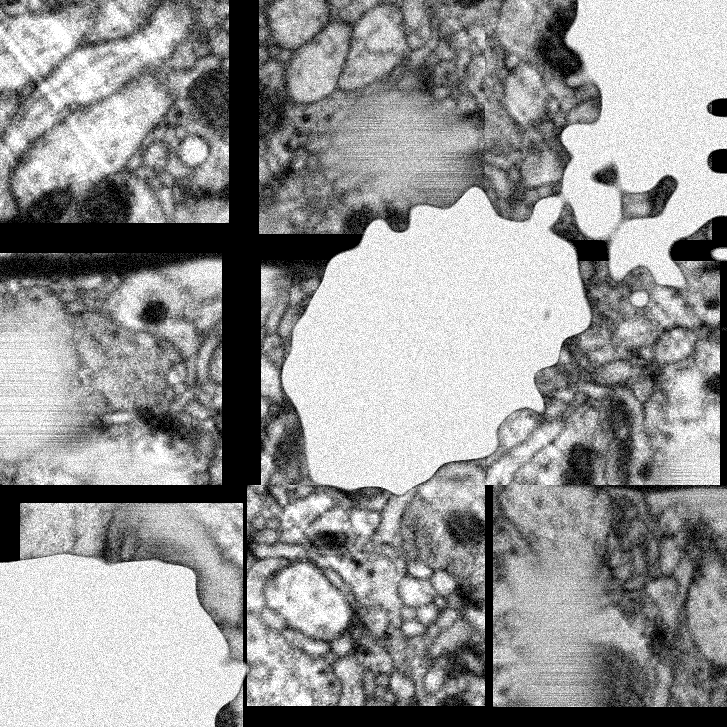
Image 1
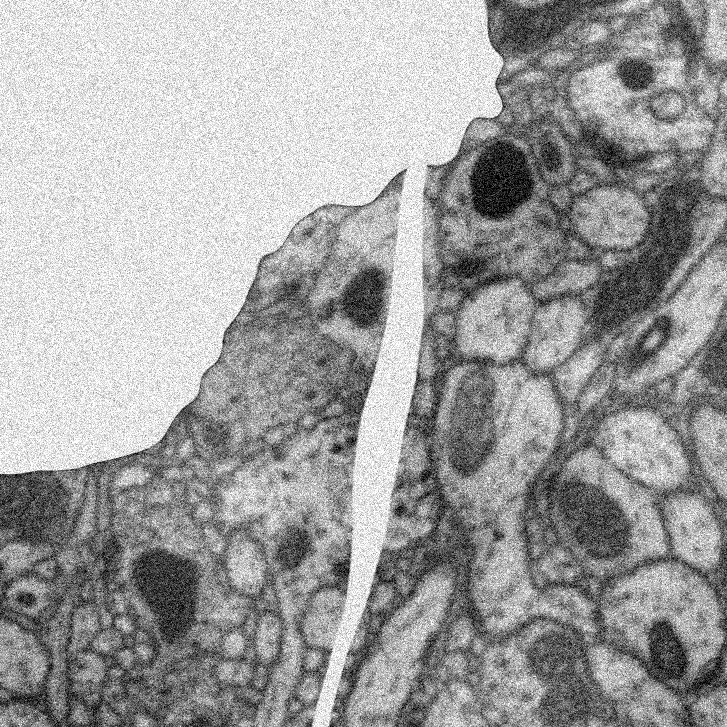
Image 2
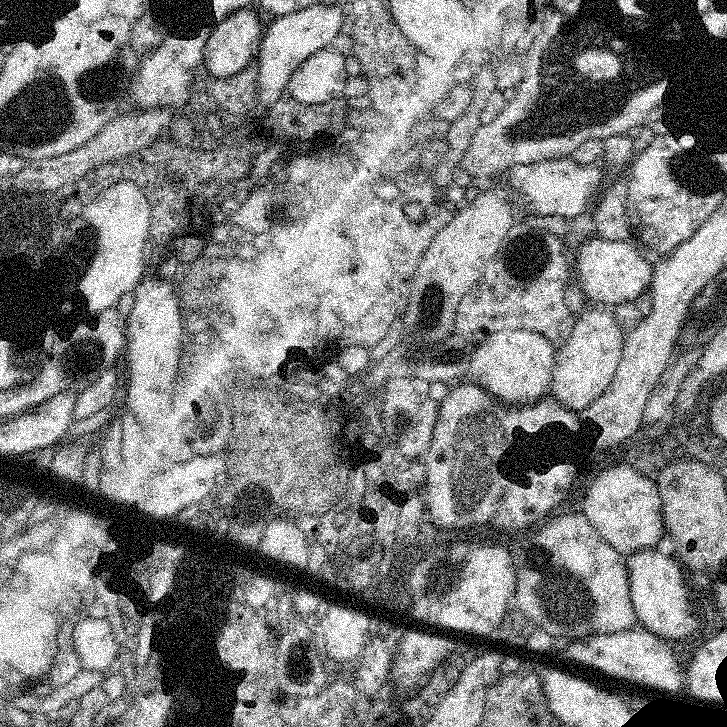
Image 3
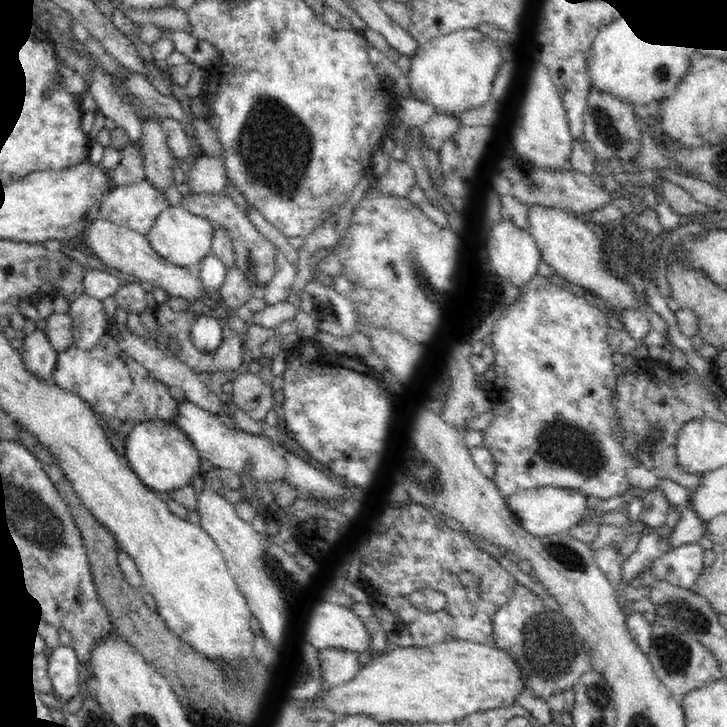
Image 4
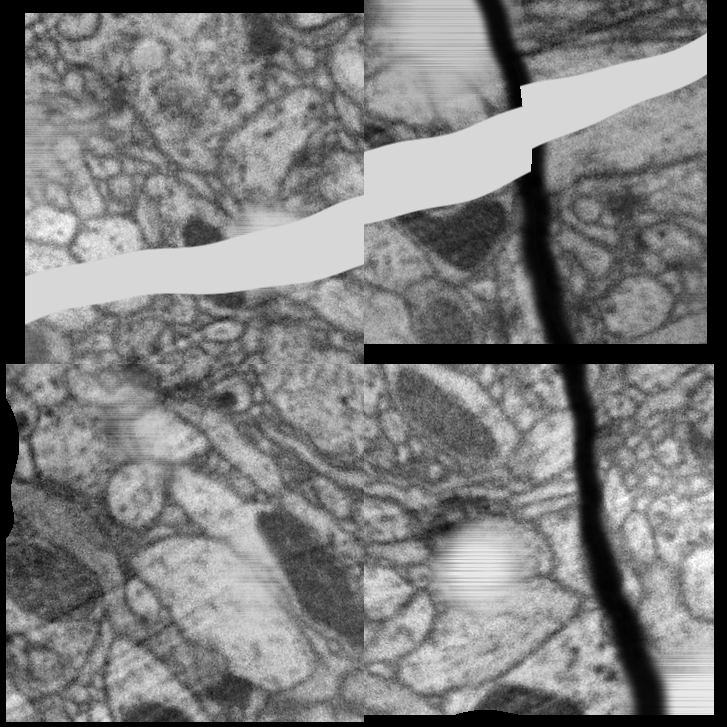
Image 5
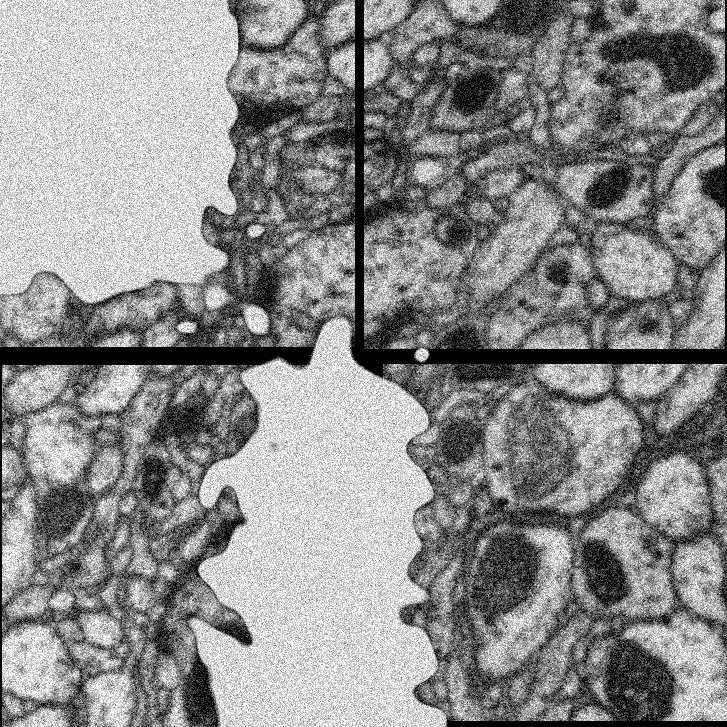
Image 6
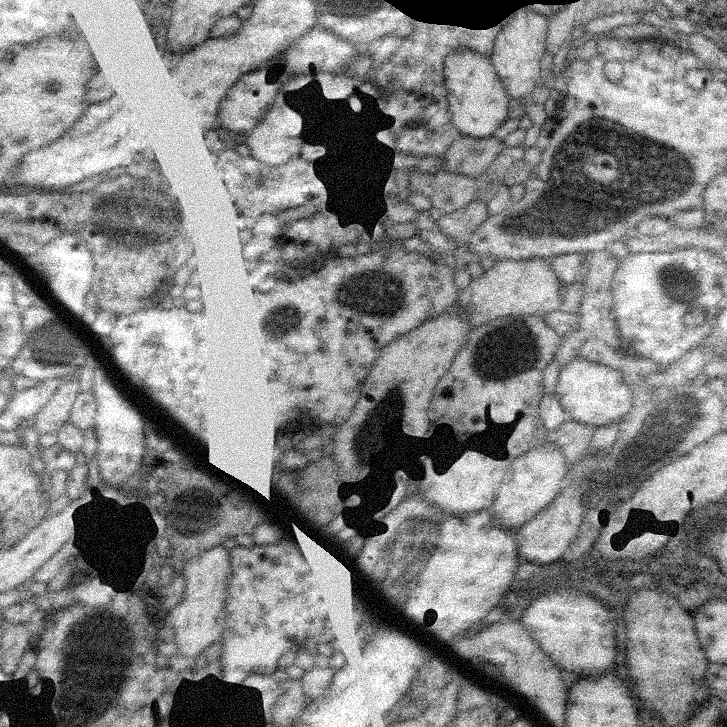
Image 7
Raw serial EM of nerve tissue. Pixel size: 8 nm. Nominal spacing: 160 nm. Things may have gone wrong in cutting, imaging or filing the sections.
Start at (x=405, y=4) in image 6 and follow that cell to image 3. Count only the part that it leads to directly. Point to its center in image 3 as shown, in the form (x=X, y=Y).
(x=292, y=39)

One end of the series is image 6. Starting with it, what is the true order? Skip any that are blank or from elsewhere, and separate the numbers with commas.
6, 3, 7, 2, 1, 5, 4

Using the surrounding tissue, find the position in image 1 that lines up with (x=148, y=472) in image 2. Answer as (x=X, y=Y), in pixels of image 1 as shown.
(x=713, y=666)

